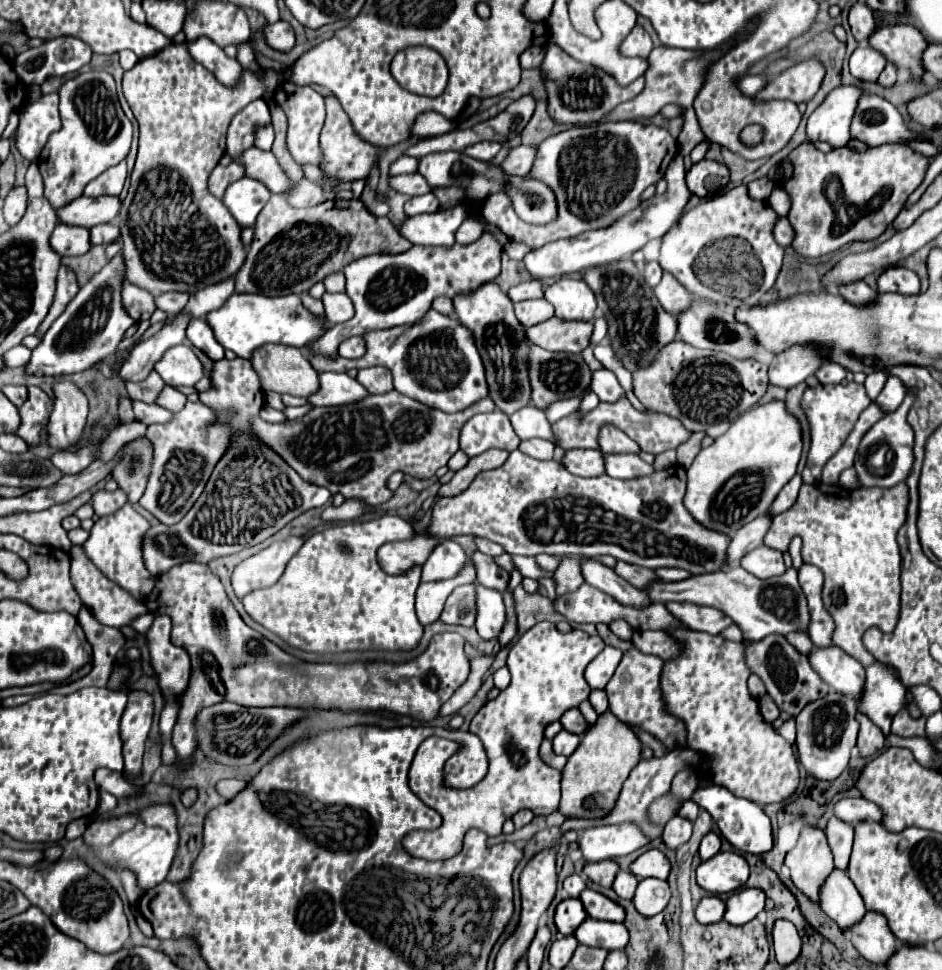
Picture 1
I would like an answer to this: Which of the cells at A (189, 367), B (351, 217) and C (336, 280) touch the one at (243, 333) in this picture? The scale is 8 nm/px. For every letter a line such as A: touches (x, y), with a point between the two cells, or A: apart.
A: apart
B: touches (266, 294)
C: apart

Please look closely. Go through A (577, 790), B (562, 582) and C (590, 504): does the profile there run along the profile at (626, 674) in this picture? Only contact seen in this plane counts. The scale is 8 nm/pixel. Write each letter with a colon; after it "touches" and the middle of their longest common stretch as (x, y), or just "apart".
A: touches (616, 716)
B: apart
C: apart

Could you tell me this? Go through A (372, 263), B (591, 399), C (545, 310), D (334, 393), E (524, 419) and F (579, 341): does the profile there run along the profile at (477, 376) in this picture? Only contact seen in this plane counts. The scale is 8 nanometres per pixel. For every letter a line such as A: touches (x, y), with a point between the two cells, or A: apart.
A: touches (399, 326)
B: apart
C: apart
D: touches (333, 371)
E: apart
F: apart

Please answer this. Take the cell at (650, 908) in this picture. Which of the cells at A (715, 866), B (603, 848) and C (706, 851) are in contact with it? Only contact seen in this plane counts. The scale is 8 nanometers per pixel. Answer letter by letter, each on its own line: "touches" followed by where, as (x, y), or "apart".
A: apart
B: apart
C: apart

